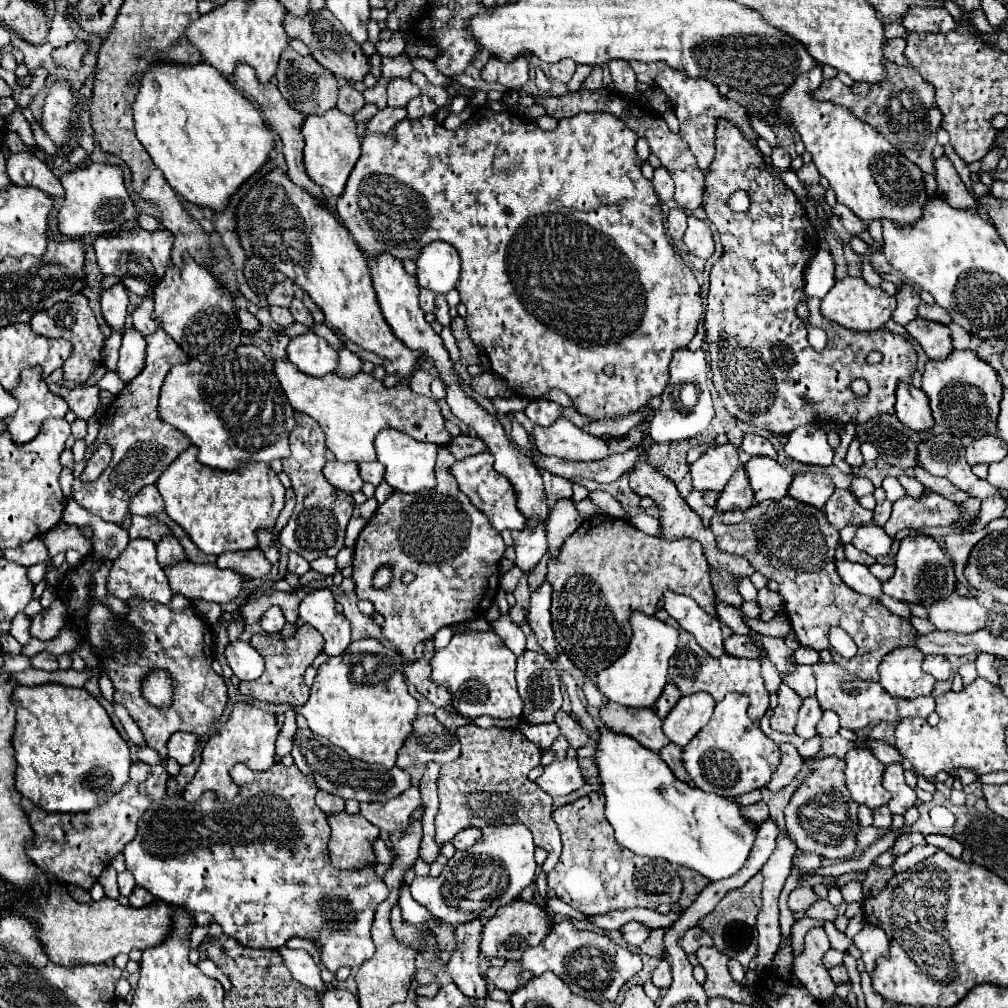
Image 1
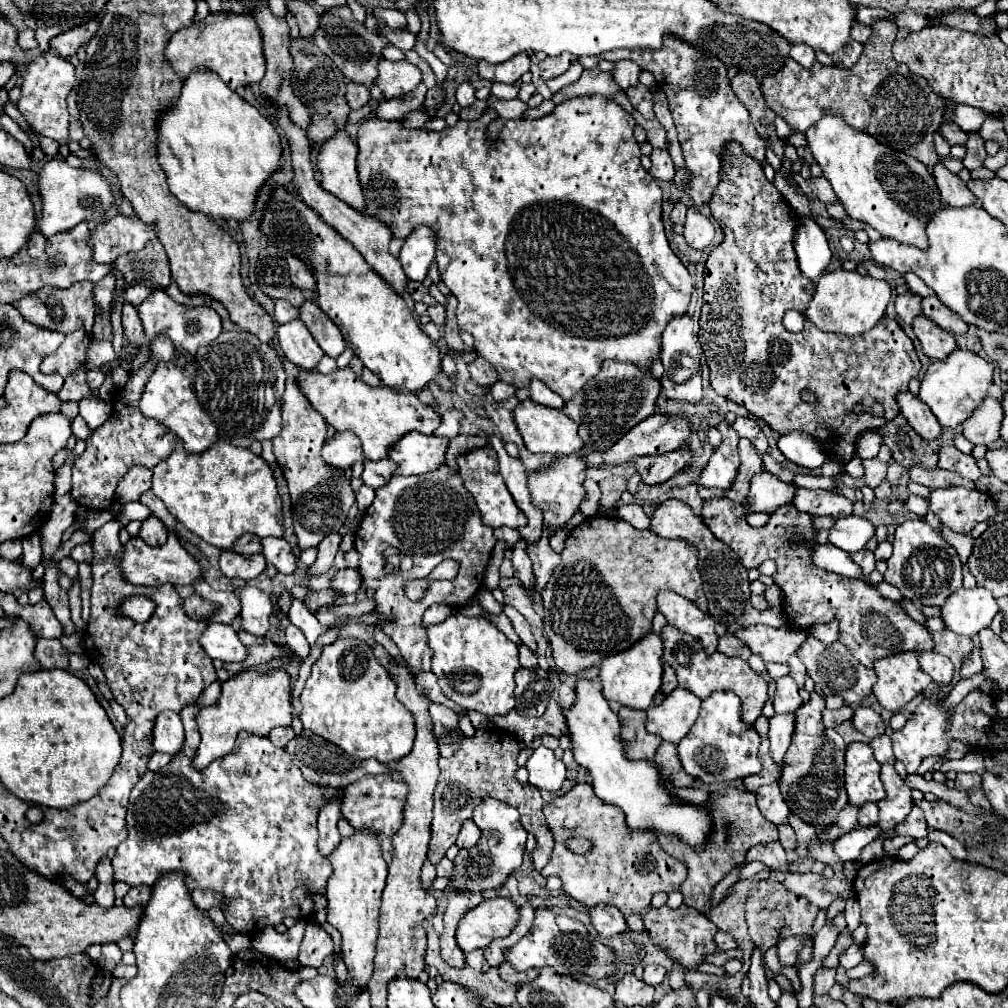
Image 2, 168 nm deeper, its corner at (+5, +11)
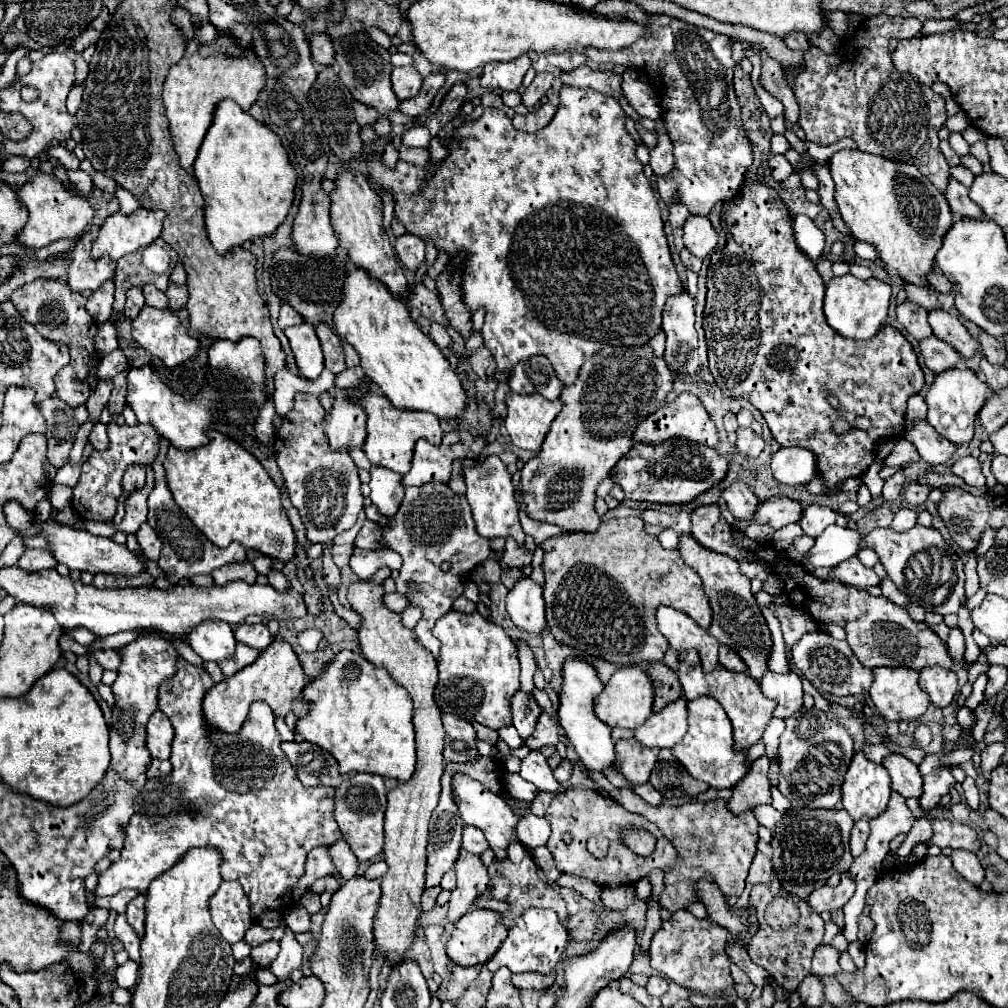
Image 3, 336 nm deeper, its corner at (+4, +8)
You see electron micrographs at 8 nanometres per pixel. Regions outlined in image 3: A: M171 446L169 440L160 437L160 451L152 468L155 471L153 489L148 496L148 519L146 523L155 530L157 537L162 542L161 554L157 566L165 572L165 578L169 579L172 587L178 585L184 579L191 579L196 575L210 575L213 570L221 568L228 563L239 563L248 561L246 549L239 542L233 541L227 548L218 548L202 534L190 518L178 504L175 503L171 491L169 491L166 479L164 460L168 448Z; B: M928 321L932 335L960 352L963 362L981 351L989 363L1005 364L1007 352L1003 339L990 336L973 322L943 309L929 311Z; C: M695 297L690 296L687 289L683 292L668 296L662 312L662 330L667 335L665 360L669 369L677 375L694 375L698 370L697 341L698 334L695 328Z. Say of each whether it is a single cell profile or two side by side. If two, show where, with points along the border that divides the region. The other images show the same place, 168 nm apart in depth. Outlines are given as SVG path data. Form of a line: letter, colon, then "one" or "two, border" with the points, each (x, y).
A: one
B: two, border (962, 319), (962, 324), (981, 350)
C: one

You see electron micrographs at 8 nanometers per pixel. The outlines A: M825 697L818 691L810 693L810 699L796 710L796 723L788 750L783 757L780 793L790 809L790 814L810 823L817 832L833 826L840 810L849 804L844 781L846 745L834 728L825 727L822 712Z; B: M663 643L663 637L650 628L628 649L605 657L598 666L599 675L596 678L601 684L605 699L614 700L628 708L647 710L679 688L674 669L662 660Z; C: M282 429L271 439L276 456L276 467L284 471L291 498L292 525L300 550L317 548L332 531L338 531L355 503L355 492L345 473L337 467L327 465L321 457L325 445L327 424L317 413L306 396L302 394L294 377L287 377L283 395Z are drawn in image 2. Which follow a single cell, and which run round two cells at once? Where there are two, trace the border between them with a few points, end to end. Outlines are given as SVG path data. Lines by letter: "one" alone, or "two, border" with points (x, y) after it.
A: one
B: two, border (664, 663), (662, 665), (659, 688), (652, 698), (653, 705)
C: one

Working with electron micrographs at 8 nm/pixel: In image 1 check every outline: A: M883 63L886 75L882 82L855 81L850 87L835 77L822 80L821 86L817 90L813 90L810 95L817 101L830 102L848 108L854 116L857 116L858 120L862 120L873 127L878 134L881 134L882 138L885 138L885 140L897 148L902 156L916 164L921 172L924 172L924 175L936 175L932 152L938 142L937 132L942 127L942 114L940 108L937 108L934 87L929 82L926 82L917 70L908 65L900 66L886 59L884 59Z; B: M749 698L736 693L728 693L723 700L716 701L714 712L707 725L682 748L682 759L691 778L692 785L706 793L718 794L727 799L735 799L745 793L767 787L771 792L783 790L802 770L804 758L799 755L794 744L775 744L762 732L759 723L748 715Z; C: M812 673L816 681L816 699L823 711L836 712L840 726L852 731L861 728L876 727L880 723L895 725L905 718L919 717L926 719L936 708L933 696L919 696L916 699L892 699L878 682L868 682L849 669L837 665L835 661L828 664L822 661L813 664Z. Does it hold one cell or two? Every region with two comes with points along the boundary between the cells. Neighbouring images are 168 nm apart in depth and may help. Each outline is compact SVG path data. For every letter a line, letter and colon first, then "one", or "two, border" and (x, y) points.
A: one
B: two, border (778, 745), (780, 752), (778, 764), (766, 785)
C: one

